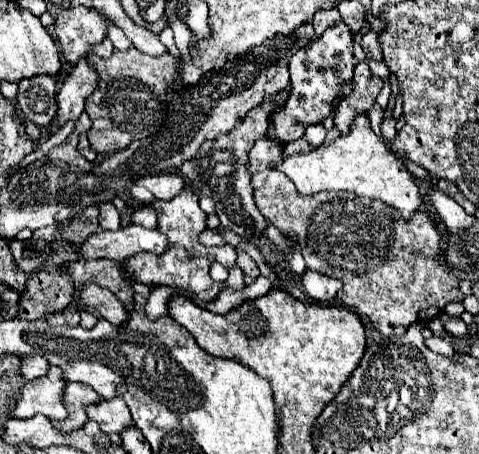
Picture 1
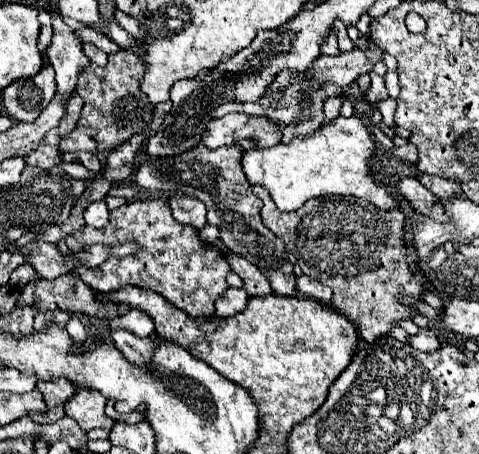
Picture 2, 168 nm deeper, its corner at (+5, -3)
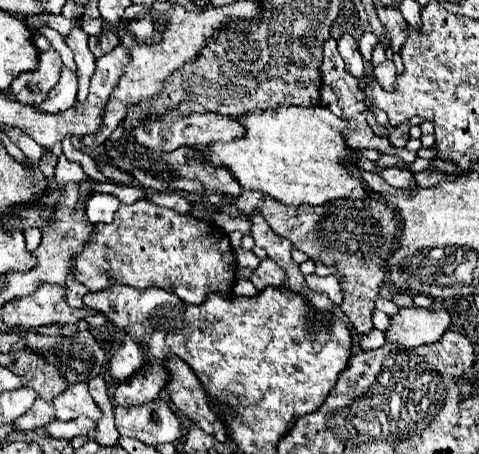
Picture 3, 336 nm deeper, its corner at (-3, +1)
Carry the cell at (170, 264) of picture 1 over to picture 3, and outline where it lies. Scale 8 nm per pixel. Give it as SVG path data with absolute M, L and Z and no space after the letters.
M138 200L134 204L122 204L114 222L94 224L94 230L92 242L88 242L84 254L76 258L76 280L90 292L114 284L138 290L156 286L170 290L186 304L202 304L208 294L228 296L236 284L236 260L228 234L190 214L184 216L172 208Z

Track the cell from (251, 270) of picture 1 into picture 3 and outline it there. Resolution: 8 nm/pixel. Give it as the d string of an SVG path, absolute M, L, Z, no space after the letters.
M264 258L260 262L260 266L252 272L250 276L250 282L258 288L258 290L264 290L268 286L282 287L286 280L286 274L284 270L280 270L280 266L276 262L272 262L270 258Z

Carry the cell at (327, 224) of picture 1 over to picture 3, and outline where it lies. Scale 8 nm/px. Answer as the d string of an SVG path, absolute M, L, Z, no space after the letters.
M260 190L242 192L234 204L238 204L238 208L246 214L258 210L270 228L276 234L288 238L296 250L304 252L312 262L320 262L336 270L344 290L344 302L340 306L342 312L350 318L358 334L372 332L374 302L380 298L380 288L386 282L386 260L390 258L390 250L394 250L398 234L398 222L394 218L394 210L388 204L376 198L340 198L326 202L324 206L294 208L268 198L268 194L260 194Z

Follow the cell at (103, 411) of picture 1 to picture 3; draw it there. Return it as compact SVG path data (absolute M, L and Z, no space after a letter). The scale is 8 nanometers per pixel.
M86 382L68 386L64 394L54 398L54 406L58 420L74 420L78 416L88 416L90 420L98 422L102 418L102 410L90 396Z

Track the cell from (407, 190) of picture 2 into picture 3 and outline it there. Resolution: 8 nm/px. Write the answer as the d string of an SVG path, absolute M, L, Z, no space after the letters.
M386 168L384 172L380 172L380 176L390 184L390 186L396 186L396 188L414 188L416 186L416 180L412 176L410 170L404 170L404 168Z

